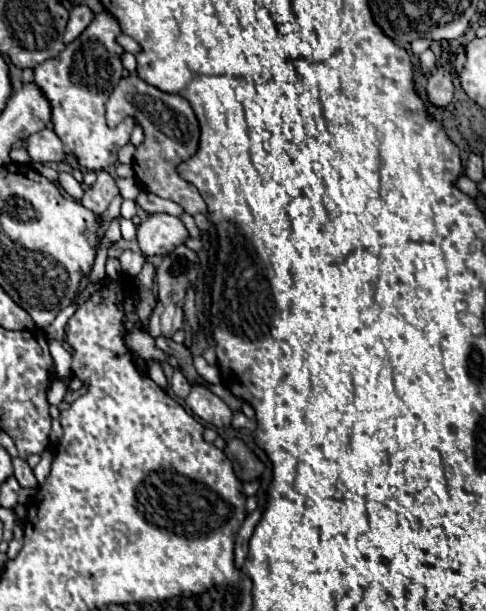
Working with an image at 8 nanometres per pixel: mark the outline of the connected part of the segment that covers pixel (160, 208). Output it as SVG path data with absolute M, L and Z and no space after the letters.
M139 191L137 205L141 205L147 213L169 213L169 215L175 215L175 217L183 215L183 209L175 201L161 199L161 197L157 197L149 191Z

